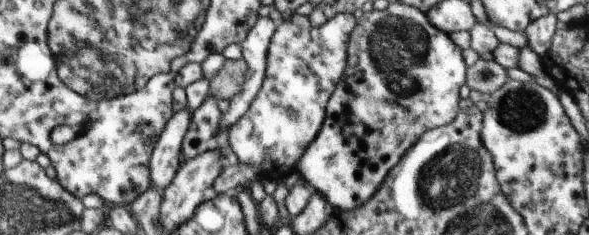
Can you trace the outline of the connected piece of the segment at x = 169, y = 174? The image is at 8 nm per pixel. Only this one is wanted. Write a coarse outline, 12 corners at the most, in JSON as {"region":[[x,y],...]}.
{"region":[[192,112],[172,114],[154,146],[149,168],[165,190],[183,163],[182,142]]}

